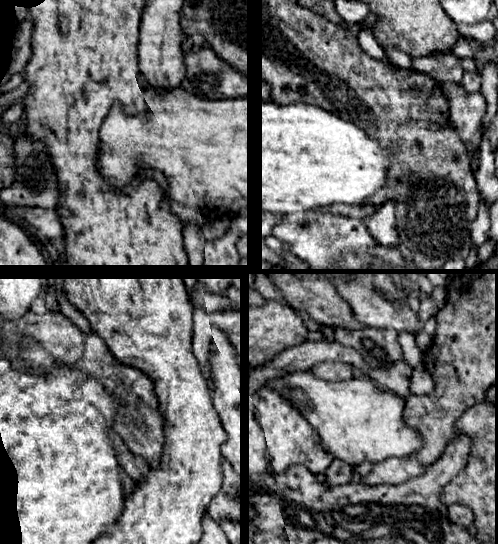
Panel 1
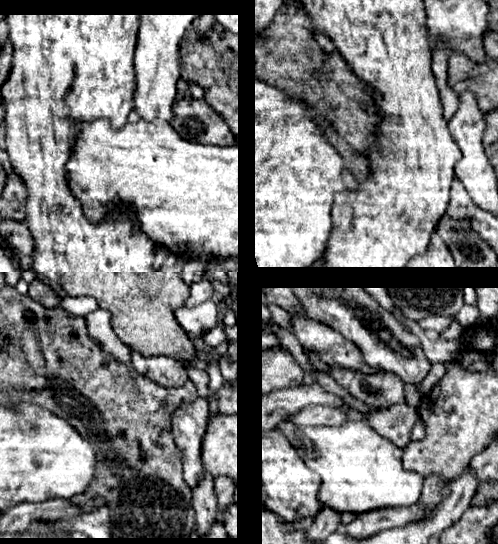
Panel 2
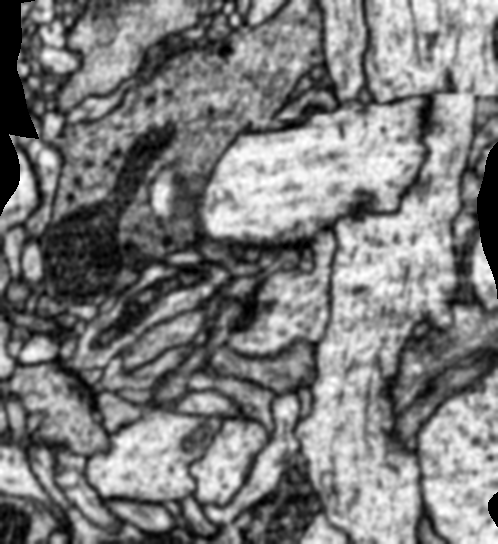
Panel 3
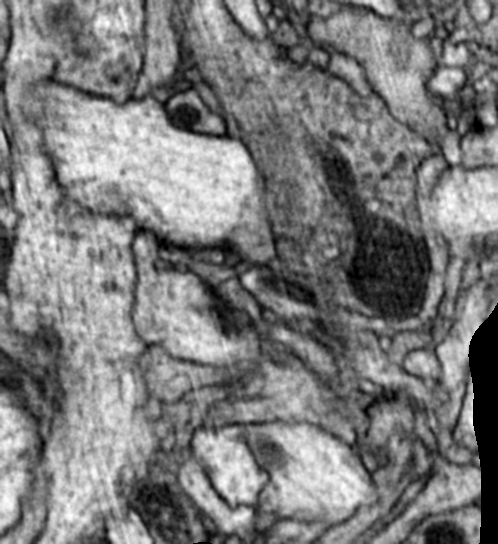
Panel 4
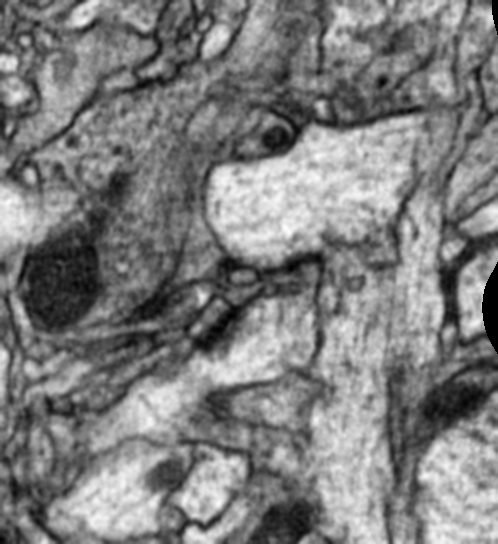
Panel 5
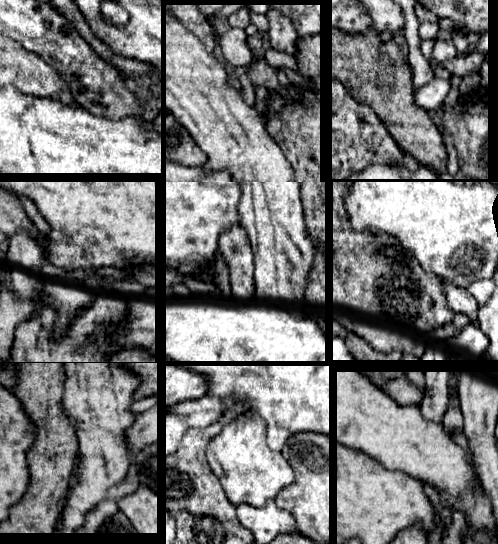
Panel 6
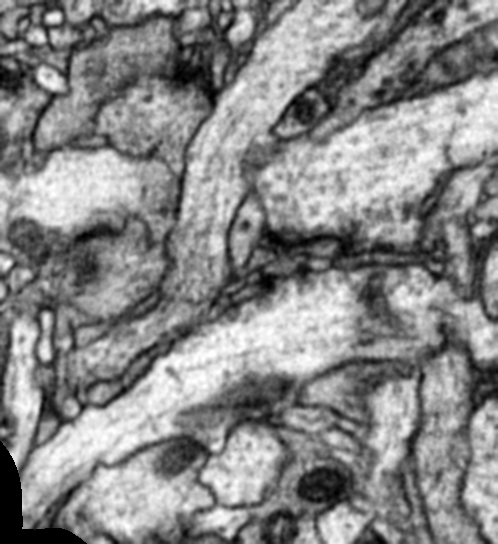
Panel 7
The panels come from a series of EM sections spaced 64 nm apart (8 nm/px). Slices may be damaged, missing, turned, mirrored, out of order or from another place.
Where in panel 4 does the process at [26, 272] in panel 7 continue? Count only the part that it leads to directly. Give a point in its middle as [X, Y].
[439, 250]

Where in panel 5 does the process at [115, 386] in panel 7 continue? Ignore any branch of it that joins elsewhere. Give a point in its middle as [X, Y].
[61, 430]

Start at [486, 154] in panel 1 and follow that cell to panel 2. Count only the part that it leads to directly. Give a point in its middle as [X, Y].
[206, 504]

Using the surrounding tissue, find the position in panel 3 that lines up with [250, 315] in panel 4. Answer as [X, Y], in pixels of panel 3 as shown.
[216, 309]

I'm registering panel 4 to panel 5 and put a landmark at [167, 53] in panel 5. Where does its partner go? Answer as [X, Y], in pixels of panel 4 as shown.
[297, 36]

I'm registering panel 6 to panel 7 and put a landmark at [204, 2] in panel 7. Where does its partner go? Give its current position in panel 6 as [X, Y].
[274, 24]

